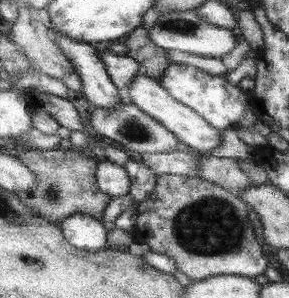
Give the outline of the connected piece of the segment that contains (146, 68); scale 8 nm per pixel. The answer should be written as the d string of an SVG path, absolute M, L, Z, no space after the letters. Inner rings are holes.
M142 26L132 29L126 35L123 43L127 49L126 55L138 63L140 73L155 79L160 77L164 67L170 65L166 52L148 39L148 30Z

